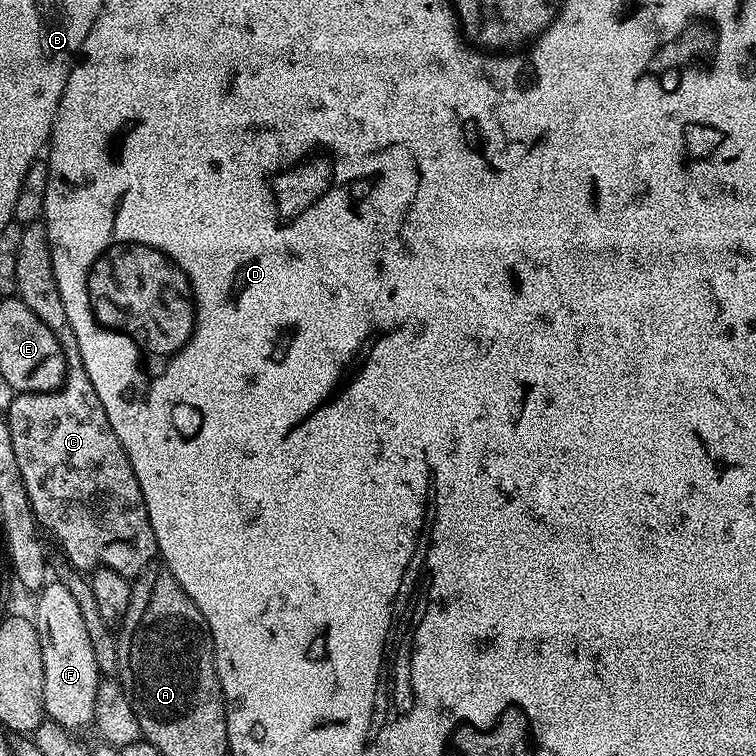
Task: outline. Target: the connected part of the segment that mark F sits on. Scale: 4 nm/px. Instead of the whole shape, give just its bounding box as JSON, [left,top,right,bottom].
[34,582,102,730]

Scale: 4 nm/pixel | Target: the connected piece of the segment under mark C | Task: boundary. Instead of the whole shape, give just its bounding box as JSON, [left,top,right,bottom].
[6,218,158,578]

